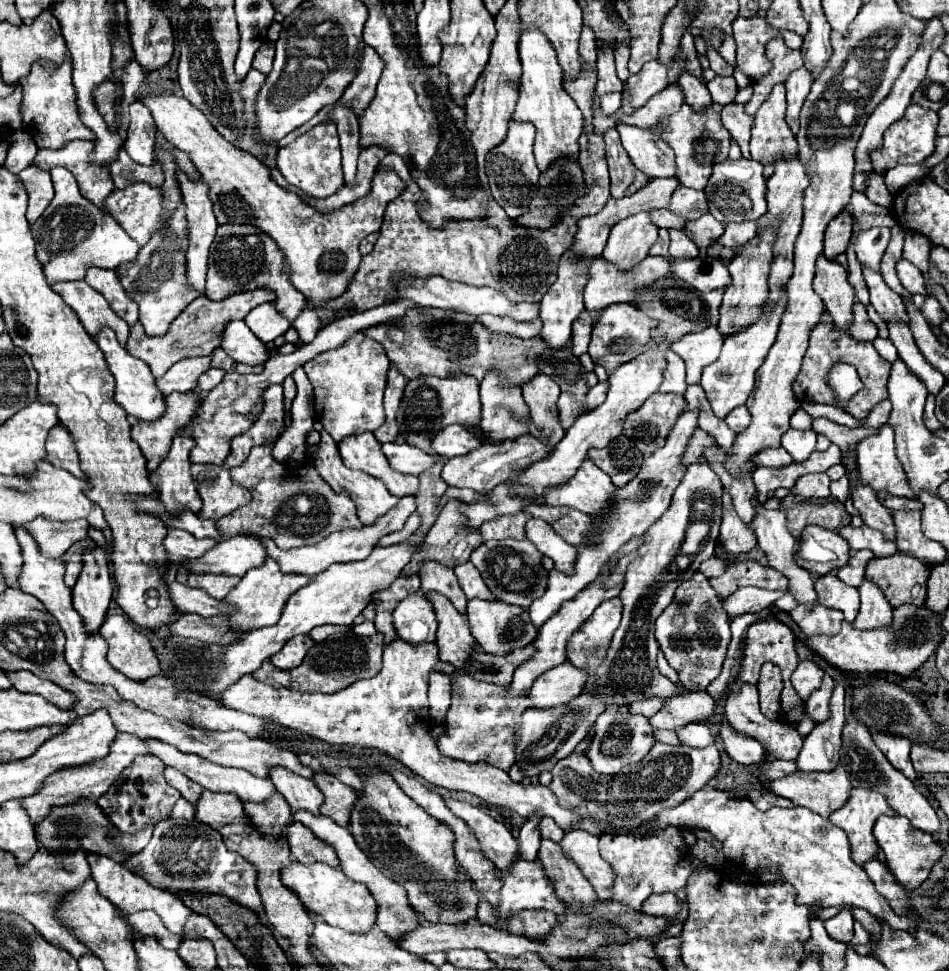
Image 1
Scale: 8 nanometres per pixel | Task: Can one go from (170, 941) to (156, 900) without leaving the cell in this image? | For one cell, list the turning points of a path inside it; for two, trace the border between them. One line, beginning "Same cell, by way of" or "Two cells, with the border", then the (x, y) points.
Two cells, with the border (125, 917), (138, 913), (138, 911), (152, 910), (162, 920), (164, 927), (168, 931), (178, 935), (183, 934)

